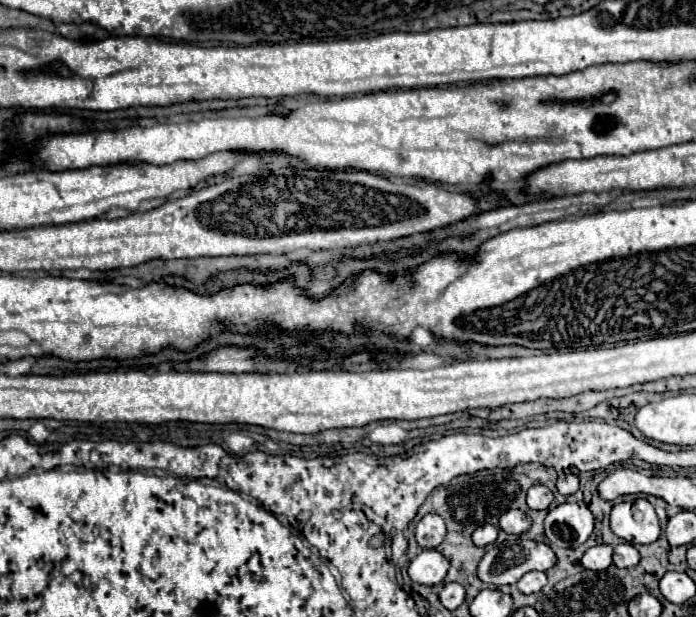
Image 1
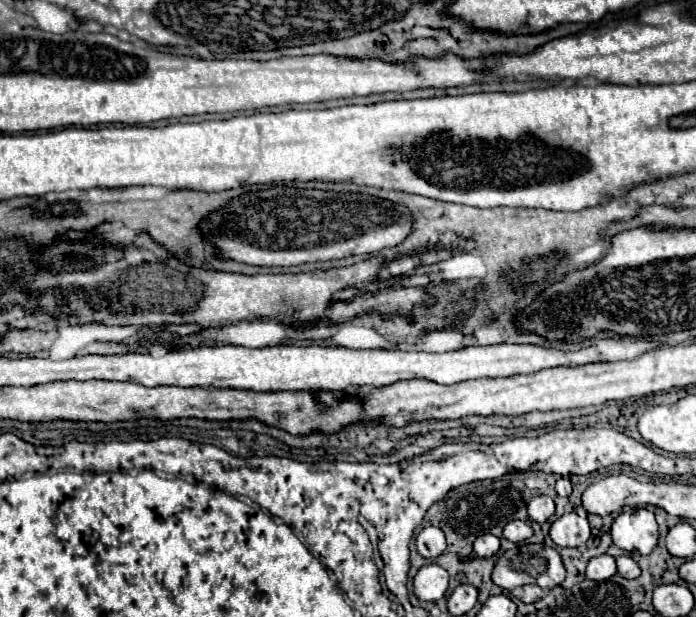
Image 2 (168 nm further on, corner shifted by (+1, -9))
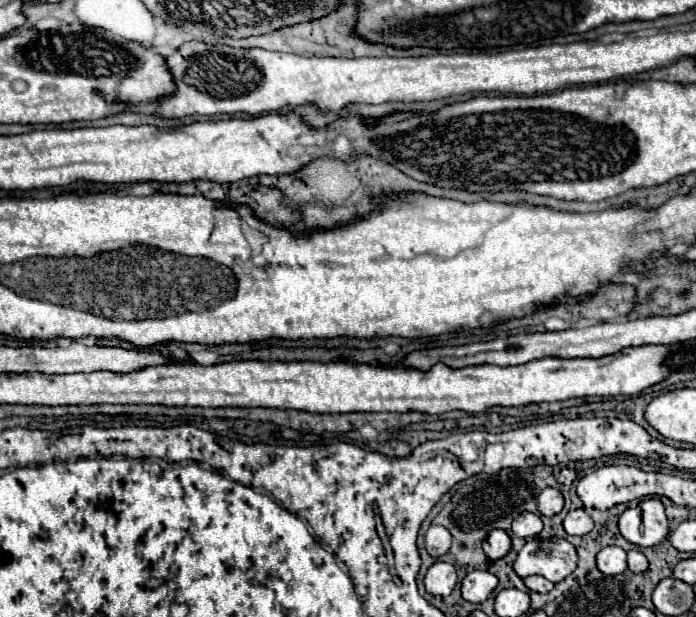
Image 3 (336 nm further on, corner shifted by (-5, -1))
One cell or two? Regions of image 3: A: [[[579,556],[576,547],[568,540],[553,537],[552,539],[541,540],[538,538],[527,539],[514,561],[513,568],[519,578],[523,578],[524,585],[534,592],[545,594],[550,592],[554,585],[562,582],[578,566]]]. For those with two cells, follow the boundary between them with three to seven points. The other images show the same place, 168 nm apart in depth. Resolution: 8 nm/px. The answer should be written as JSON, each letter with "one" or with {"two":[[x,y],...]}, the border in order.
{"A":{"two":[[523,579],[528,575],[536,574],[549,579],[554,584]]}}

